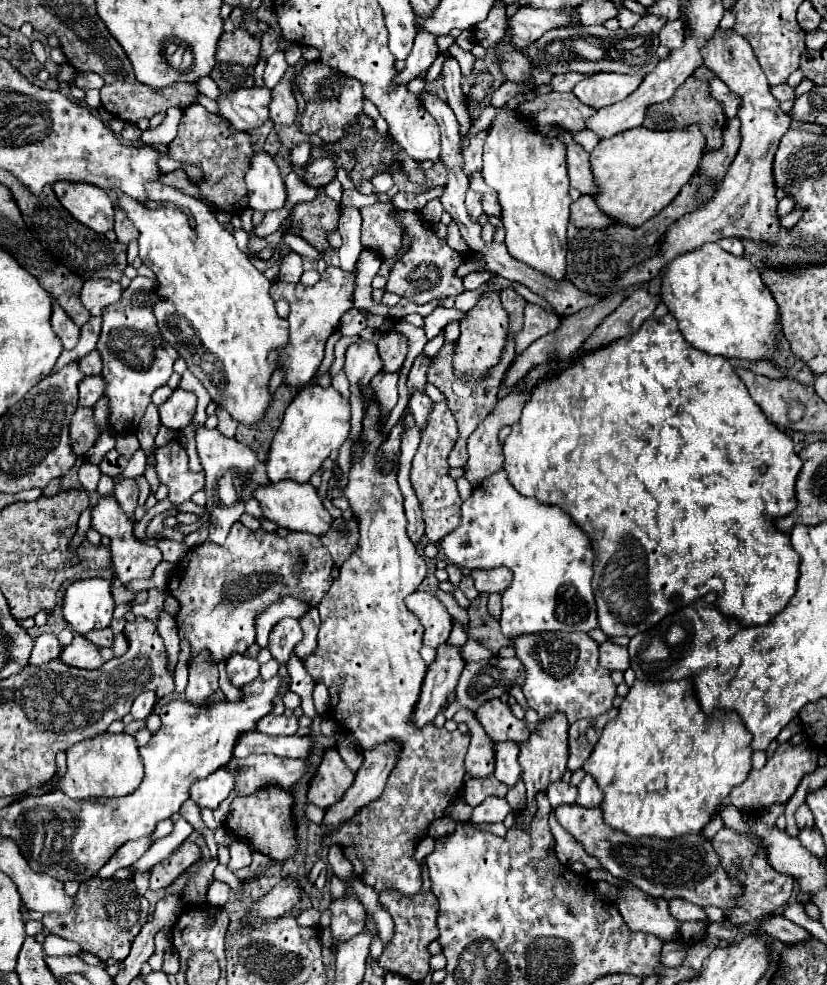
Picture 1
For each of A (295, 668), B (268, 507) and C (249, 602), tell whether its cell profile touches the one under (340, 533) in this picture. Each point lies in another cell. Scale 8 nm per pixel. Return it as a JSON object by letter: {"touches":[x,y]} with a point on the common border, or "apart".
{"A":"apart","B":{"touches":[327,528]},"C":{"touches":[327,551]}}

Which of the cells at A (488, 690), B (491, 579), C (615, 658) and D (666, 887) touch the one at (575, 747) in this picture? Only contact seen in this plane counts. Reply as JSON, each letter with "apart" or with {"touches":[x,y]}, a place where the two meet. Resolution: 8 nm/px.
{"A":"apart","B":"apart","C":"apart","D":"apart"}

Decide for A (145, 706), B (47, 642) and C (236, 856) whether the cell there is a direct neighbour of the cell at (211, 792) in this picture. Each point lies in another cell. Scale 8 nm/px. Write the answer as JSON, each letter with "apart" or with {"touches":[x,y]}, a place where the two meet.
{"A":"apart","B":"apart","C":"apart"}

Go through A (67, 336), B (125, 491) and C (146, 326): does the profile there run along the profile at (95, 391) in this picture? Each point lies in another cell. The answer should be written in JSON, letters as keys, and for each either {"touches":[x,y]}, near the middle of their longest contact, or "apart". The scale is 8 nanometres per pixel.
{"A":"apart","B":"apart","C":{"touches":[105,382]}}

